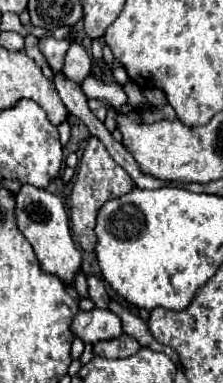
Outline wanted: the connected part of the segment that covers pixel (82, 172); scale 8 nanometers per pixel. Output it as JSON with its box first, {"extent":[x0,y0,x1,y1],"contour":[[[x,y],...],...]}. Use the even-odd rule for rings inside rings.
{"extent":[71,137,135,251],"contour":[[[91,137],[83,149],[83,155],[79,159],[79,167],[77,167],[77,179],[73,185],[73,193],[71,193],[71,229],[75,235],[75,241],[85,249],[85,251],[93,251],[95,247],[95,217],[97,211],[101,207],[101,203],[105,203],[105,199],[115,199],[121,197],[125,193],[129,193],[135,187],[133,179],[129,179],[129,173],[117,165],[107,147],[101,143],[99,137]]]}

